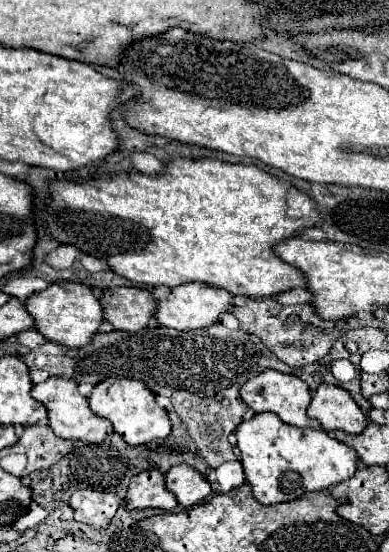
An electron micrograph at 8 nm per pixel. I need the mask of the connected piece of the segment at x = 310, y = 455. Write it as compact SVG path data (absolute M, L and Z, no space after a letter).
M261 412L255 414L249 420L243 420L237 430L237 448L241 450L241 464L245 468L245 480L253 490L253 496L261 504L279 504L279 502L289 502L295 500L307 492L323 490L329 488L337 482L343 482L351 478L357 470L357 454L349 446L343 446L339 440L331 438L325 430L313 430L313 428L293 428L285 422L279 420L277 414L271 412Z

